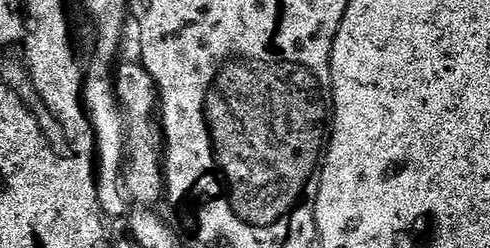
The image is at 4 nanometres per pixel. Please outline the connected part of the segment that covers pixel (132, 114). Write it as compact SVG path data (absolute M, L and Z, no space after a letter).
M139 62L124 64L114 72L114 87L116 99L120 102L120 110L124 114L126 125L126 188L132 191L134 199L140 206L156 206L165 195L164 165L162 163L162 148L164 133L158 130L154 117L158 112L158 97L154 78Z

